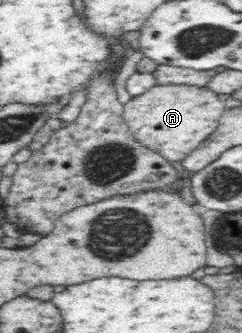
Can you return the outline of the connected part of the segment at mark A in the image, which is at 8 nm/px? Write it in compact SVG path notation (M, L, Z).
M156 85L123 105L122 121L136 141L174 163L190 155L216 131L226 110L224 98L208 87Z

